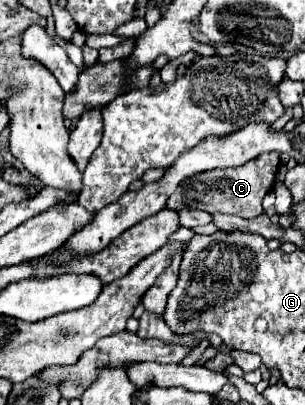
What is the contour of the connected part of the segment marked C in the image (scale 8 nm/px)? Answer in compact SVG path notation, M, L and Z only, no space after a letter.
M268 152L260 154L258 158L238 166L238 168L226 168L226 170L208 170L202 174L194 174L176 188L176 192L168 198L166 208L172 210L204 210L204 212L222 212L222 214L238 214L240 218L256 218L264 212L262 198L272 190L274 176L280 166L280 154Z

